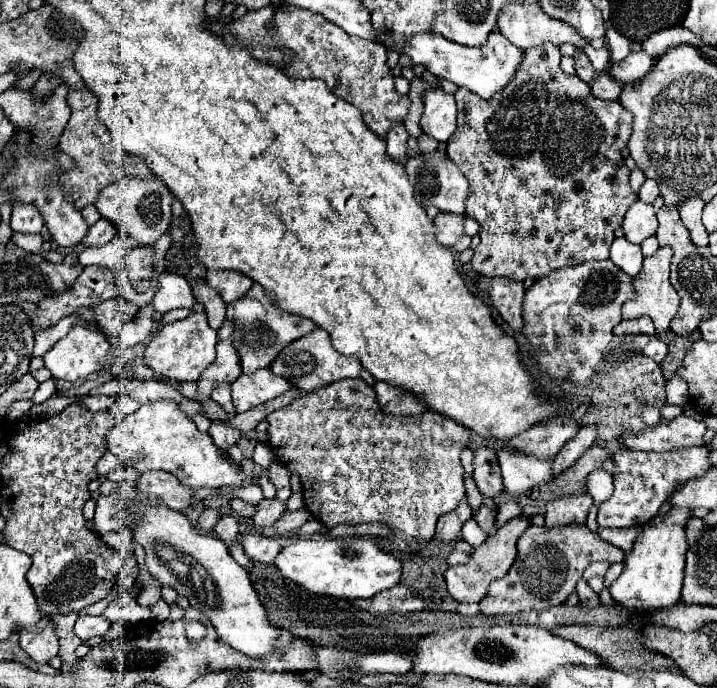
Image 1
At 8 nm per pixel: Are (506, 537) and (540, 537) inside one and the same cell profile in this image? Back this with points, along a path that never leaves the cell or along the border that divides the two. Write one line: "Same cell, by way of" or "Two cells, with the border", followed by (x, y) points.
Two cells, with the border (478, 603), (487, 594), (489, 584), (493, 580), (497, 580), (497, 578), (504, 578), (505, 574), (509, 572), (517, 557), (517, 540), (532, 525)

